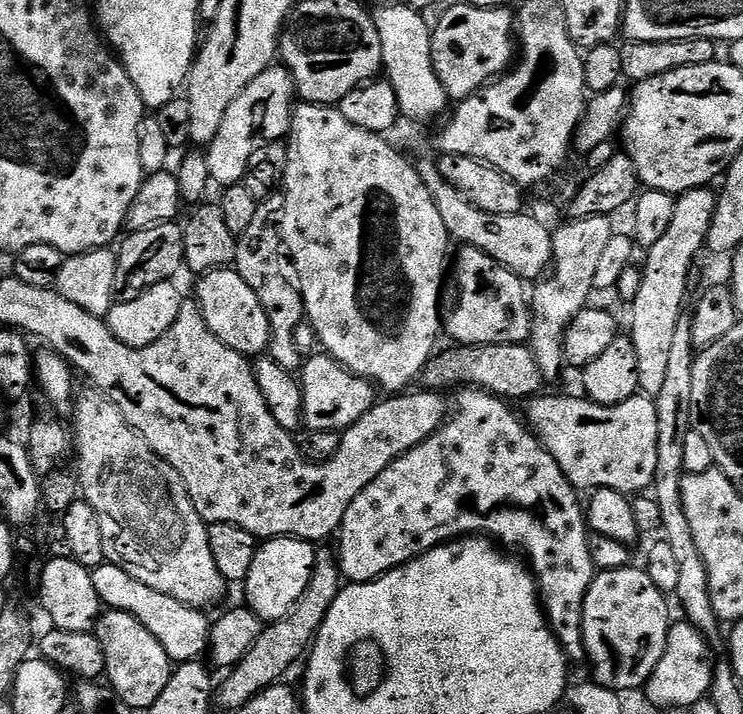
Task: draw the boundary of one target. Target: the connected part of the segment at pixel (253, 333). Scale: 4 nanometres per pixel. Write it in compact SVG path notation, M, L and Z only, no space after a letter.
M232 268L203 273L199 280L194 299L200 305L202 318L206 318L206 326L210 326L214 338L226 342L230 350L238 350L249 358L263 357L268 352L272 331L266 310L262 310L262 302L258 302L258 294L254 294L254 290L250 290L250 286L246 286Z

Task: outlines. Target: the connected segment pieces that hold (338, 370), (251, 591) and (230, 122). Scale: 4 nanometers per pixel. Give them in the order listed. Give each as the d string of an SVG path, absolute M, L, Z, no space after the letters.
M327 354L307 357L298 373L298 379L302 390L303 427L309 432L330 430L343 434L360 421L362 414L369 412L378 403L377 389L372 381L354 375L349 368Z
M277 536L275 540L265 540L259 545L254 554L254 562L250 565L250 574L243 580L244 596L247 607L258 614L258 618L265 622L281 620L294 610L298 598L306 594L306 586L310 586L310 574L314 570L314 558L317 545L310 540L299 540L296 536Z
M283 66L266 69L234 102L230 102L230 110L226 110L226 118L222 118L222 126L218 126L218 134L214 134L211 144L207 145L206 155L213 185L227 186L243 181L246 174L246 162L254 150L262 150L275 140L284 140L292 126L292 110L296 86L292 75Z

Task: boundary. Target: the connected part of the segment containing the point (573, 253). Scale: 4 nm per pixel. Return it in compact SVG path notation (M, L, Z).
M591 216L581 220L569 219L568 224L562 225L558 230L556 228L552 232L552 269L535 285L537 288L533 287L530 292L530 303L534 317L530 347L532 353L538 358L538 366L544 371L545 377L552 378L552 376L559 374L560 367L565 367L564 335L571 324L577 323L579 316L576 315L580 311L581 315L589 307L590 301L588 299L594 295L594 273L597 270L598 262L602 258L602 253L606 250L610 238L614 235L612 222L606 216Z

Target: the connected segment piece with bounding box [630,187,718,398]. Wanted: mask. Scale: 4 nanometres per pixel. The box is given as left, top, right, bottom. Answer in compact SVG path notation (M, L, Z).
M707 187L679 193L674 219L670 221L666 234L662 234L662 238L658 238L658 242L654 242L654 246L647 249L645 256L648 257L645 258L644 264L642 263L638 294L630 301L630 335L634 342L634 351L638 354L640 392L646 396L655 398L665 385L673 337L678 322L686 312L684 299L688 296L688 271L691 270L692 263L697 263L702 249L708 243L712 219L716 214L718 196L712 191L711 187Z

